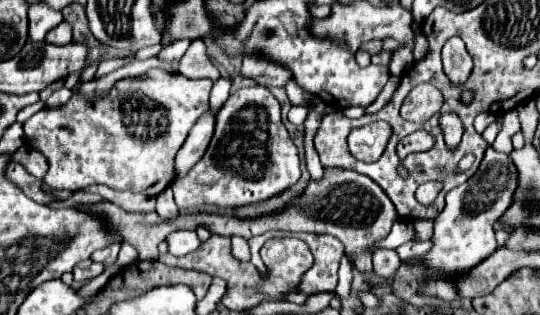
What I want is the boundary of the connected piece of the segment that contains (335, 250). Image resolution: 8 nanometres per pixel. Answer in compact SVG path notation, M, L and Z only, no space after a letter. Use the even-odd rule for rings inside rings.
M305 232L305 242L309 244L311 254L314 255L314 264L303 274L299 292L317 294L323 290L335 290L339 260L345 254L343 244L327 234L319 236L307 232Z

